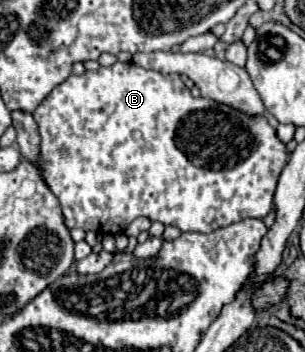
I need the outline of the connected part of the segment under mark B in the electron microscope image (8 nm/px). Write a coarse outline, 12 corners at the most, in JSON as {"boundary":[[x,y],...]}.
{"boundary":[[133,63],[33,111],[73,227],[263,219],[265,115]]}

